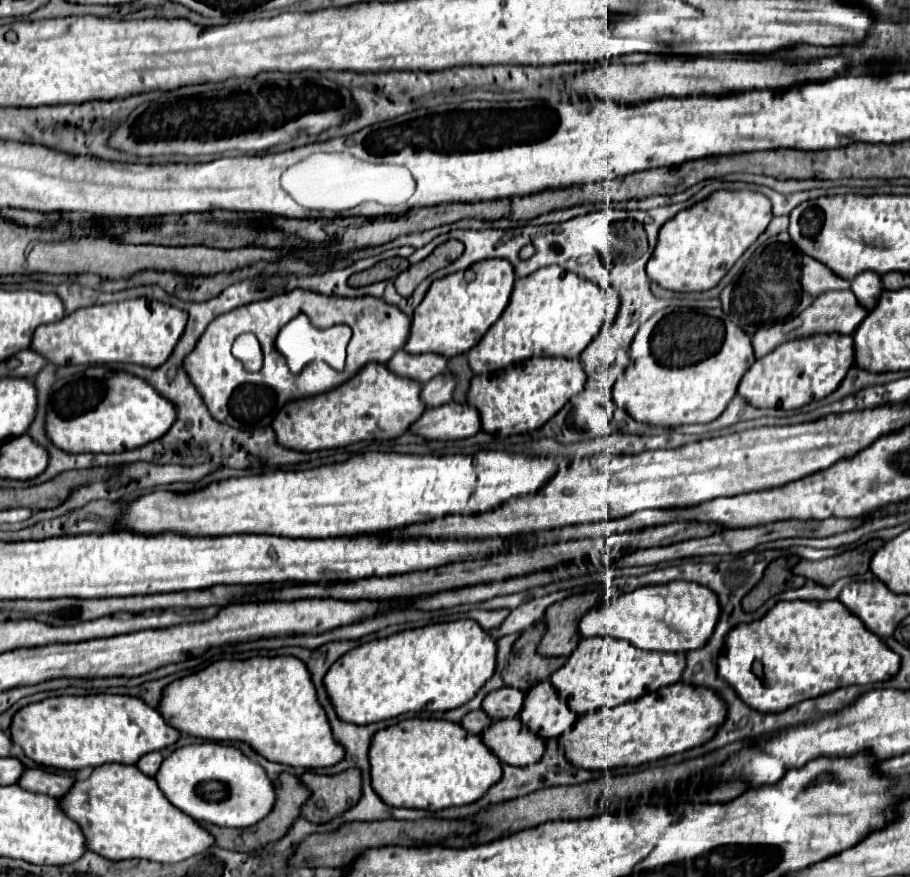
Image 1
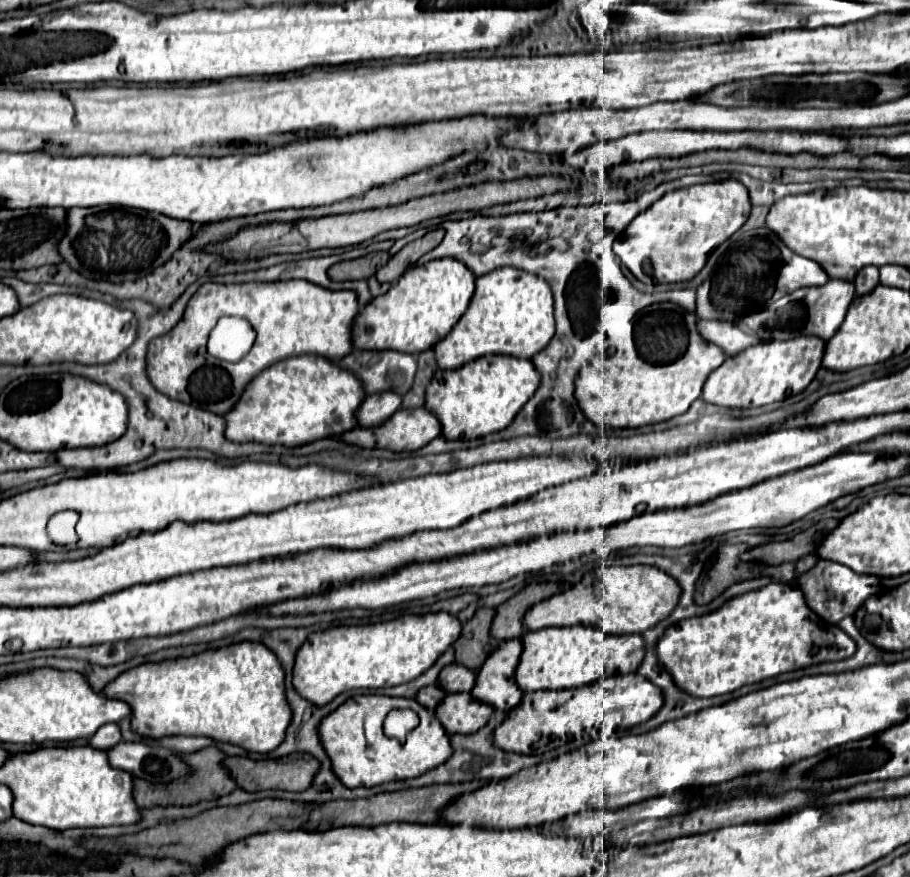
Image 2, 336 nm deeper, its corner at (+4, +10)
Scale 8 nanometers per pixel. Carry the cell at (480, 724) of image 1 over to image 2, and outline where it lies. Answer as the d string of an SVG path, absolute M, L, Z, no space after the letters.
M433 684L433 686L421 688L421 690L415 694L415 700L417 700L421 706L425 706L425 708L435 708L437 702L441 702L443 696L445 696L445 694L441 692L441 688Z

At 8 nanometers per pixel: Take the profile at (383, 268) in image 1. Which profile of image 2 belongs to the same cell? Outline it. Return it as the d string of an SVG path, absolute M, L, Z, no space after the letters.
M367 254L367 256L361 256L357 260L347 260L347 262L339 262L339 264L333 264L327 272L327 276L331 280L337 280L337 282L343 282L343 280L367 280L369 276L375 274L375 268L371 264L371 256L373 254Z

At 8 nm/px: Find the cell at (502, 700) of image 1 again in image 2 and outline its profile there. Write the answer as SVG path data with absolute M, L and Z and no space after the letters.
M453 662L441 670L437 684L443 692L471 692L475 684L475 672Z

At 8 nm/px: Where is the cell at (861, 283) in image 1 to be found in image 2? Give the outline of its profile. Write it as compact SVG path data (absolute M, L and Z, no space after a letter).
M873 266L861 268L861 272L857 272L853 284L855 284L857 296L863 296L865 292L871 292L879 284L879 268L873 268Z

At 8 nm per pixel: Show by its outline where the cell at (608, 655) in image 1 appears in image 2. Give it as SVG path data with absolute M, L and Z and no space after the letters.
M569 626L569 628L543 628L525 632L523 654L515 668L517 686L525 692L531 690L563 690L597 682L603 676L635 672L643 656L641 636L631 634L607 634L593 626Z

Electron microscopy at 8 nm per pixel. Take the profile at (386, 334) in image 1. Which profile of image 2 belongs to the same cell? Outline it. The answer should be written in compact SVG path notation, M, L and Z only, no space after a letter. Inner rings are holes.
M303 280L245 284L205 282L187 302L183 318L167 334L149 342L147 378L161 394L223 416L239 400L247 382L279 360L299 354L315 354L337 362L349 354L349 328L357 312L359 304L355 292L333 292ZM221 316L247 318L257 334L253 348L239 362L217 360L205 350L209 332Z

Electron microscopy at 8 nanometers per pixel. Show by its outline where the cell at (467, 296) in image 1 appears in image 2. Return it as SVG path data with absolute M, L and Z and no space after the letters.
M441 258L423 266L413 266L383 296L379 296L379 300L373 300L367 306L363 306L363 310L359 312L359 322L353 324L353 346L359 350L397 350L407 354L419 354L423 350L429 350L439 340L443 340L449 334L449 330L457 324L457 320L463 316L473 296L473 288L473 272L469 272L469 268L465 268L461 262L453 258Z

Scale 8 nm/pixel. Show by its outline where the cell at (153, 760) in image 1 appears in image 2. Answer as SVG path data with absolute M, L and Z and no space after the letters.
M103 724L89 740L89 744L97 750L111 748L113 744L119 744L119 742L121 742L121 732L119 732L117 724Z

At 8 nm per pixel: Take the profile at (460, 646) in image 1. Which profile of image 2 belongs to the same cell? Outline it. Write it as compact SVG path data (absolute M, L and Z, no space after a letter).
M447 612L435 614L407 614L389 622L367 624L367 626L337 626L321 632L319 640L317 634L311 634L307 642L295 654L293 666L293 686L295 690L309 702L321 706L331 702L337 694L353 688L387 688L411 682L419 674L423 674L461 634L461 622Z

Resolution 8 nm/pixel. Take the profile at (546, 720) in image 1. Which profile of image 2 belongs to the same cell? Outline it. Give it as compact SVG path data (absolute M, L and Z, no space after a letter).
M519 638L503 640L477 670L477 680L471 696L503 712L515 708L523 696L523 690L517 688L517 682L513 680L521 650L523 646Z

